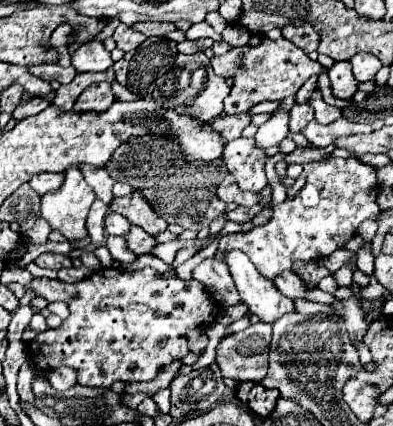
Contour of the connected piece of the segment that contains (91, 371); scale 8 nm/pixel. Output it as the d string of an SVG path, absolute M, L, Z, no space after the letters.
M149 267L127 273L123 269L99 269L93 277L79 281L79 283L63 283L57 279L37 277L33 279L27 289L37 289L39 295L45 299L65 299L69 305L69 317L57 328L48 328L39 333L35 341L31 341L29 349L31 355L41 371L57 369L61 365L73 367L79 373L81 385L91 387L109 387L115 381L151 381L155 379L157 371L167 365L175 357L187 355L187 335L197 329L205 327L215 321L217 317L217 303L209 297L207 289L199 281L181 281L177 277L173 279L161 279L161 275Z

